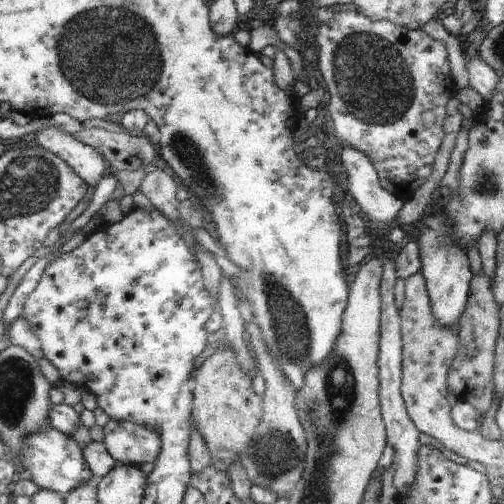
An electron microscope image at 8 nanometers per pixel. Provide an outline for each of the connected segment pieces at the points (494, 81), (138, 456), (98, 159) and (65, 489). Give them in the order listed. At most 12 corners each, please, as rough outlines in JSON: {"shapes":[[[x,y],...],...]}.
{"shapes":[[[464,49],[469,86],[485,102],[494,96],[498,74]],[[112,419],[106,448],[124,464],[156,463],[163,437]],[[54,127],[36,133],[93,188],[112,172],[97,148]],[[53,423],[28,436],[34,480],[66,497],[96,478],[85,449]]]}

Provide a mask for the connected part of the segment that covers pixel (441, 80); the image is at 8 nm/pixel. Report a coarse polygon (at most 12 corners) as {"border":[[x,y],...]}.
{"border":[[335,10],[317,66],[341,144],[405,203],[459,89],[446,44]]}

